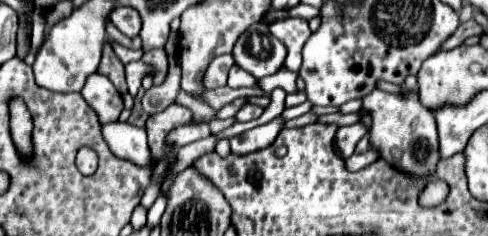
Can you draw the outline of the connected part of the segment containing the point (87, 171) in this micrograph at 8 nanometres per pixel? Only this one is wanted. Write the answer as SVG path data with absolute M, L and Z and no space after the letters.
M76 153L76 167L82 175L92 175L98 167L96 153Z

